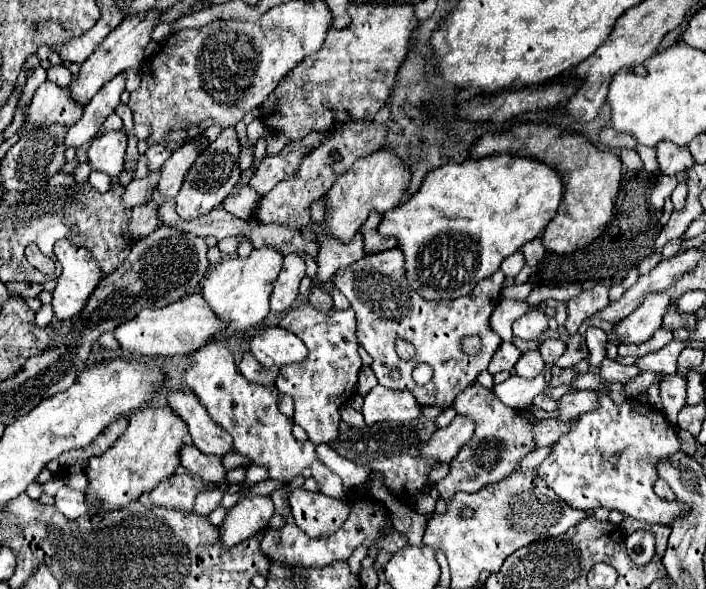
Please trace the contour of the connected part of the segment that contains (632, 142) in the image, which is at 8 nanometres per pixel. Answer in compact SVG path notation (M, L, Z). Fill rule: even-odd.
M607 126L607 128L601 130L601 140L609 148L631 148L631 150L635 150L635 146L637 146L637 140L631 134L617 132L611 126Z

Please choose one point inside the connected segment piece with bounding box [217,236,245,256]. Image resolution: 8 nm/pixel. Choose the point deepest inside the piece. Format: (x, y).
(228, 246)

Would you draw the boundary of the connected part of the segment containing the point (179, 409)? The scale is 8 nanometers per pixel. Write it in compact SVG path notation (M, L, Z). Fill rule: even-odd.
M171 392L167 404L175 410L177 416L181 416L187 422L193 444L203 454L215 454L223 458L233 450L233 438L213 422L209 412L201 406L201 402L193 394Z

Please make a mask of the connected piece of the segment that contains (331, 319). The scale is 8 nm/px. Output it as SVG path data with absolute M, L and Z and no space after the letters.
M309 302L291 308L289 314L279 324L281 328L293 332L303 340L309 354L299 364L289 364L281 368L277 376L277 390L293 396L295 416L293 422L299 424L313 444L331 442L339 434L339 408L355 396L357 376L361 370L359 342L355 334L355 312L353 310L317 310Z

